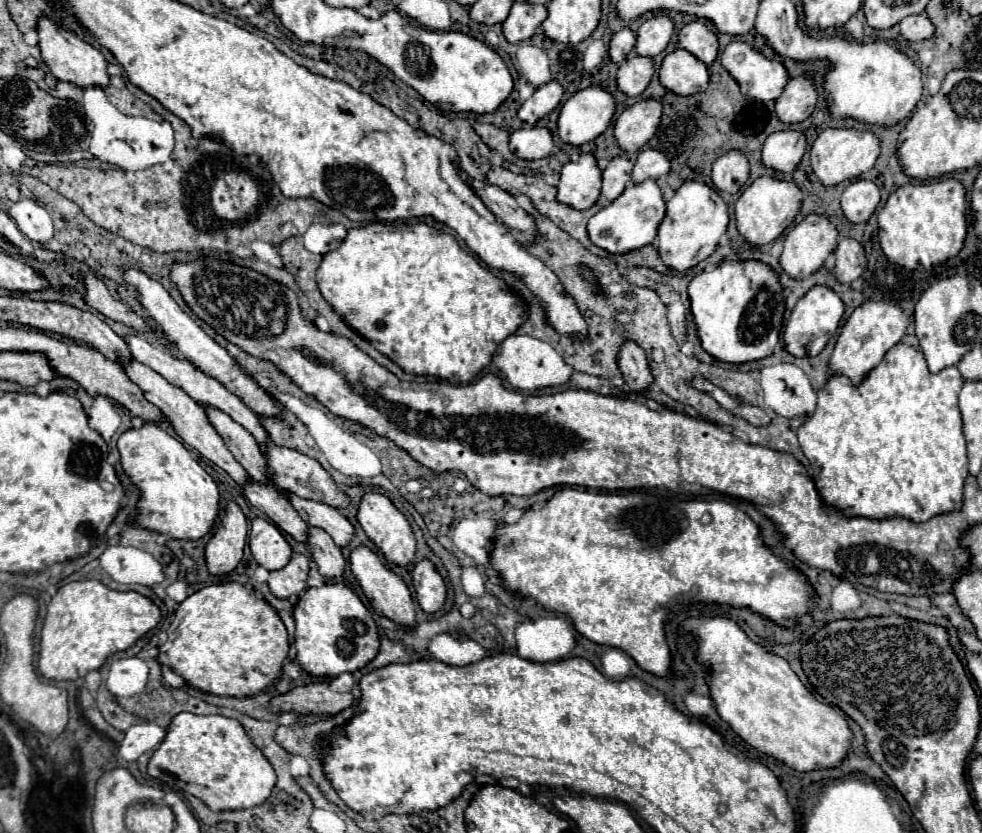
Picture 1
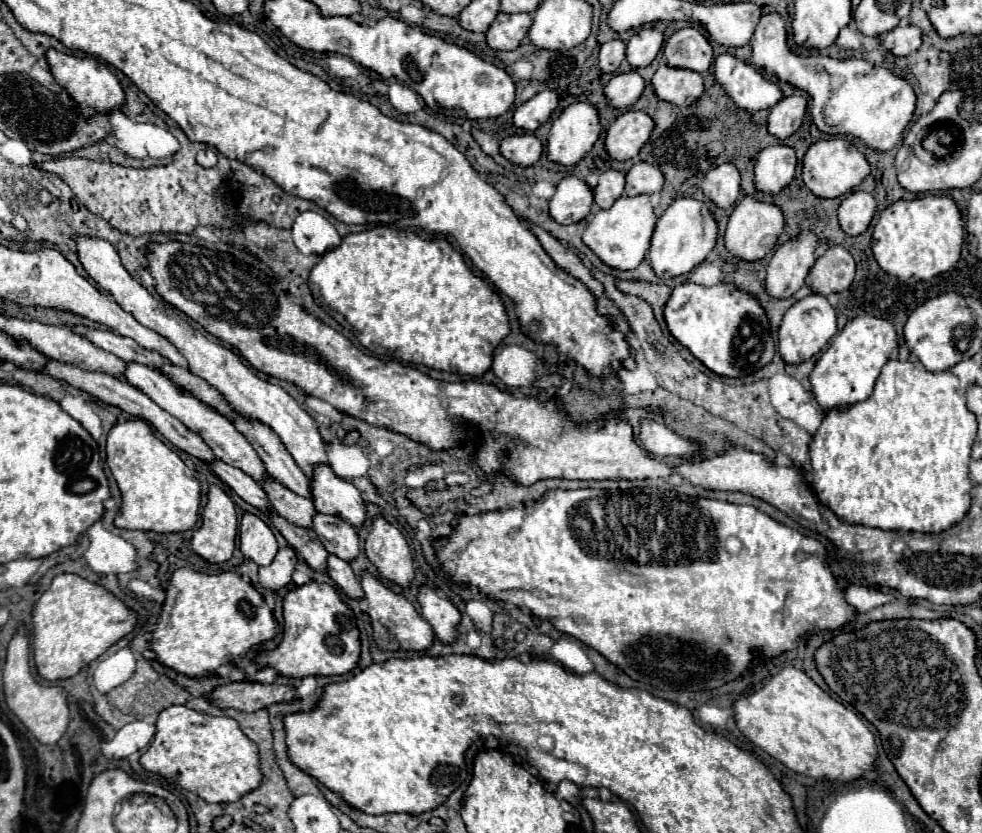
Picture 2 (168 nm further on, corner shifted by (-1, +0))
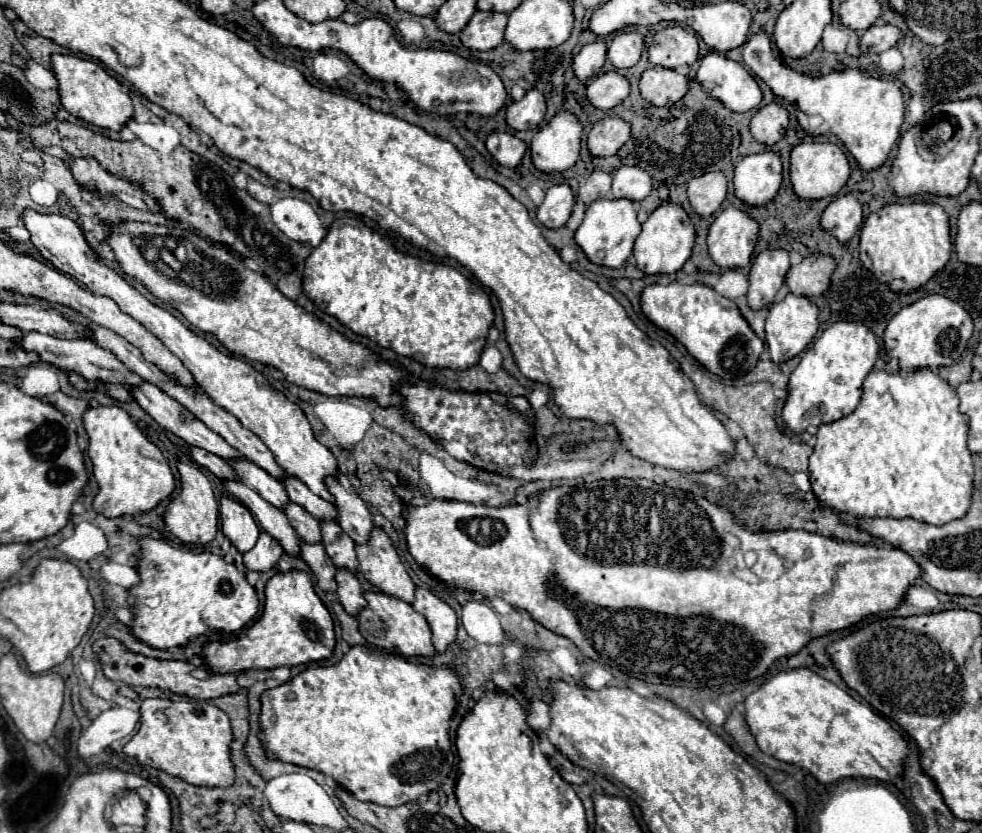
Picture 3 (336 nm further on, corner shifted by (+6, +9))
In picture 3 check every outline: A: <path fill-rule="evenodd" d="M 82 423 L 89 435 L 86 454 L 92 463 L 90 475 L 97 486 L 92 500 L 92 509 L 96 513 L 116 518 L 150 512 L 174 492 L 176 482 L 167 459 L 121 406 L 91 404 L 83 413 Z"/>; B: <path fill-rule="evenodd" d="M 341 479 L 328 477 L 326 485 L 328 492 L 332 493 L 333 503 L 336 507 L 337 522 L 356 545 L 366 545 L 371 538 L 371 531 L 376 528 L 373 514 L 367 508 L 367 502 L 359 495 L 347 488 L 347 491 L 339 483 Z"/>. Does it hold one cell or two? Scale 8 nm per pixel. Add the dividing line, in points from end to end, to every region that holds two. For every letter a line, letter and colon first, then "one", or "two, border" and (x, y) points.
A: one
B: one

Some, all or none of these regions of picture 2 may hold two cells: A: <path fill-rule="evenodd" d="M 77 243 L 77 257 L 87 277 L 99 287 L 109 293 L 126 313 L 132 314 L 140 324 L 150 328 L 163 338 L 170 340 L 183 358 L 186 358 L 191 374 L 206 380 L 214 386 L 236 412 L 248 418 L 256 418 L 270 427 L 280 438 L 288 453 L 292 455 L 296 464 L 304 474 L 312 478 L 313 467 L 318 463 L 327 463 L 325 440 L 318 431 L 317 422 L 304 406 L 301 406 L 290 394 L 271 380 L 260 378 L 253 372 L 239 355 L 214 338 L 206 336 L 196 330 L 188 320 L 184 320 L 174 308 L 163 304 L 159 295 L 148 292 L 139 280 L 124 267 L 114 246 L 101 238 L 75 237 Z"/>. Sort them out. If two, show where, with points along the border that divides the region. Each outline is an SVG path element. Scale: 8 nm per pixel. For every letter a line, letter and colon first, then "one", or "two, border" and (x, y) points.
A: one

